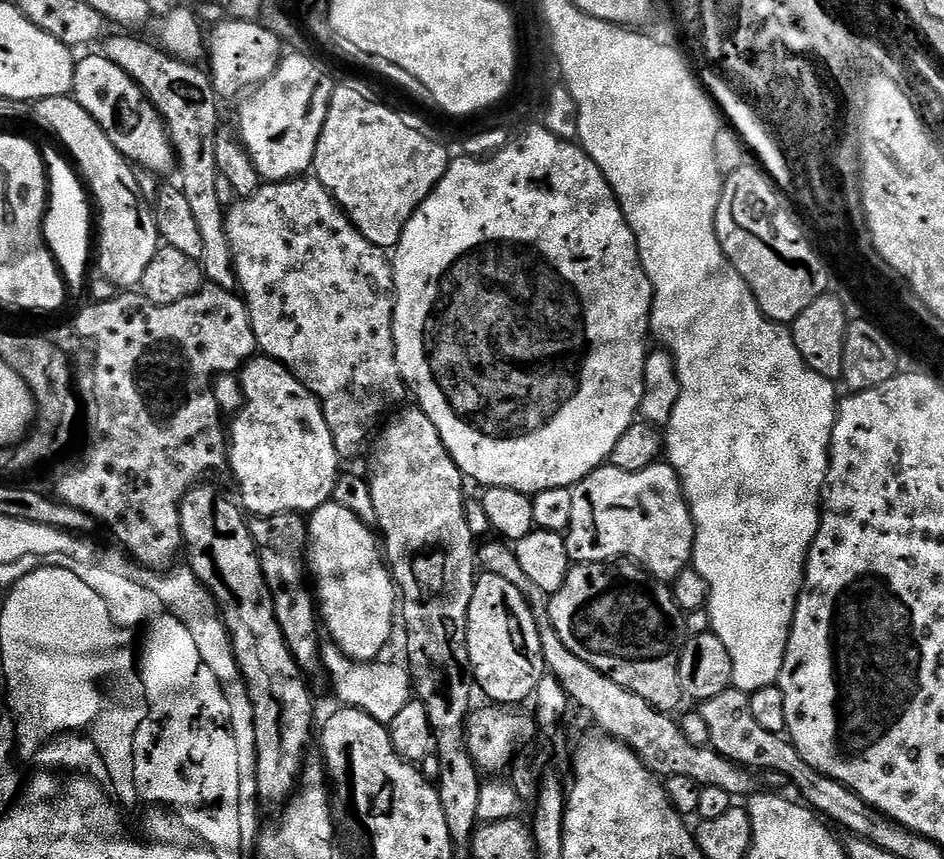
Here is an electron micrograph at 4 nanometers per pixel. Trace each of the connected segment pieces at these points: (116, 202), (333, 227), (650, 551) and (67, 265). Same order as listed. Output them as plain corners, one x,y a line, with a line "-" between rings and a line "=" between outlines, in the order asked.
71,95
42,98
31,108
33,118
72,155
71,163
90,193
94,205
94,268
96,264
100,271
97,273
111,284
124,290
135,289
152,257
154,244
148,241
148,232
140,221
136,192
128,185
133,172
129,161
112,145
110,138
106,138
102,126
98,126
=
293,178
279,182
264,182
256,191
243,198
237,199
232,209
227,209
223,217
225,238
228,240
229,254
232,257
232,271
236,274
239,295
248,307
248,323
251,327
256,347
265,357
283,364
294,376
309,389
318,401
322,424
329,428
332,443
337,457
352,456
360,448
368,423
379,412
389,411
388,403
402,392
402,384
394,363
393,353
389,345
380,337
380,327
385,327
386,317
390,312
390,297
392,291
392,270
387,255
376,244
365,240
361,232
348,221
348,217
340,211
340,205
332,199
328,191
314,178
=
657,462
637,472
601,466
593,470
586,479
573,484
570,491
572,501
564,536
564,548
568,552
569,561
590,564
629,556
633,565
639,566
647,575
649,572
665,582
675,580
676,575
686,566
690,556
690,537
694,531
692,516
684,502
684,493
680,491
676,472
667,462
=
56,164
53,168
51,165
51,175
53,172
56,177
42,177
38,208
31,209
35,212
34,231
38,234
40,248
60,258
54,262
56,270
62,278
68,279
69,285
75,286
84,276
84,267
90,264
90,200
77,173
65,164

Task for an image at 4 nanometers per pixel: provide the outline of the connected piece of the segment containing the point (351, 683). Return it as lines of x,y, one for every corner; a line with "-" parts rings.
328,646
322,652
322,668
332,679
332,688
341,705
357,708
370,714
375,720
387,722
413,699
412,682
407,667
381,662
361,662
345,656
339,648

